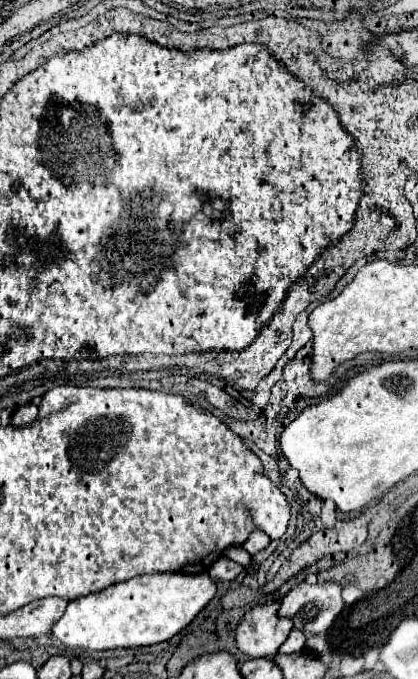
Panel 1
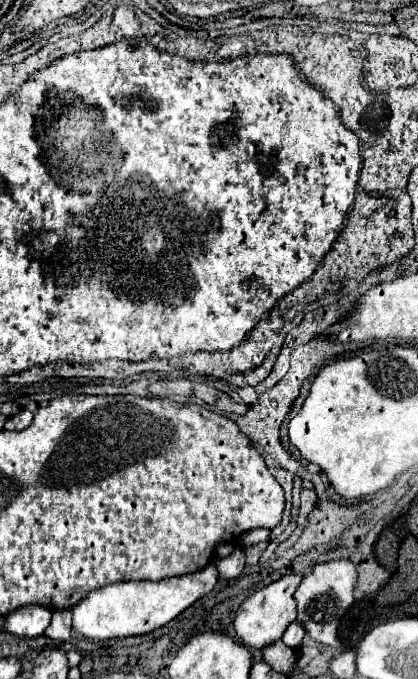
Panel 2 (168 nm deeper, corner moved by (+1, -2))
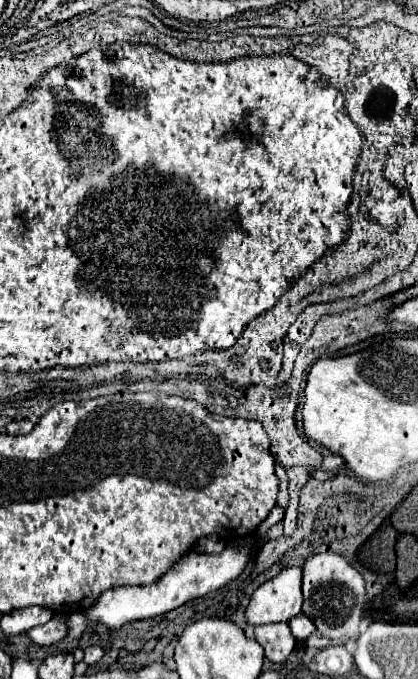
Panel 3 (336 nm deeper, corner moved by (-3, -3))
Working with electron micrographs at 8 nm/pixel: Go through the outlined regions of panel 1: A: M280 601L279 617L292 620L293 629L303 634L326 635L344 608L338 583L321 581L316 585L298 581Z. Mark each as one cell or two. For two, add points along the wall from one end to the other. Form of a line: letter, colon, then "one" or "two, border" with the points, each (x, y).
A: one

